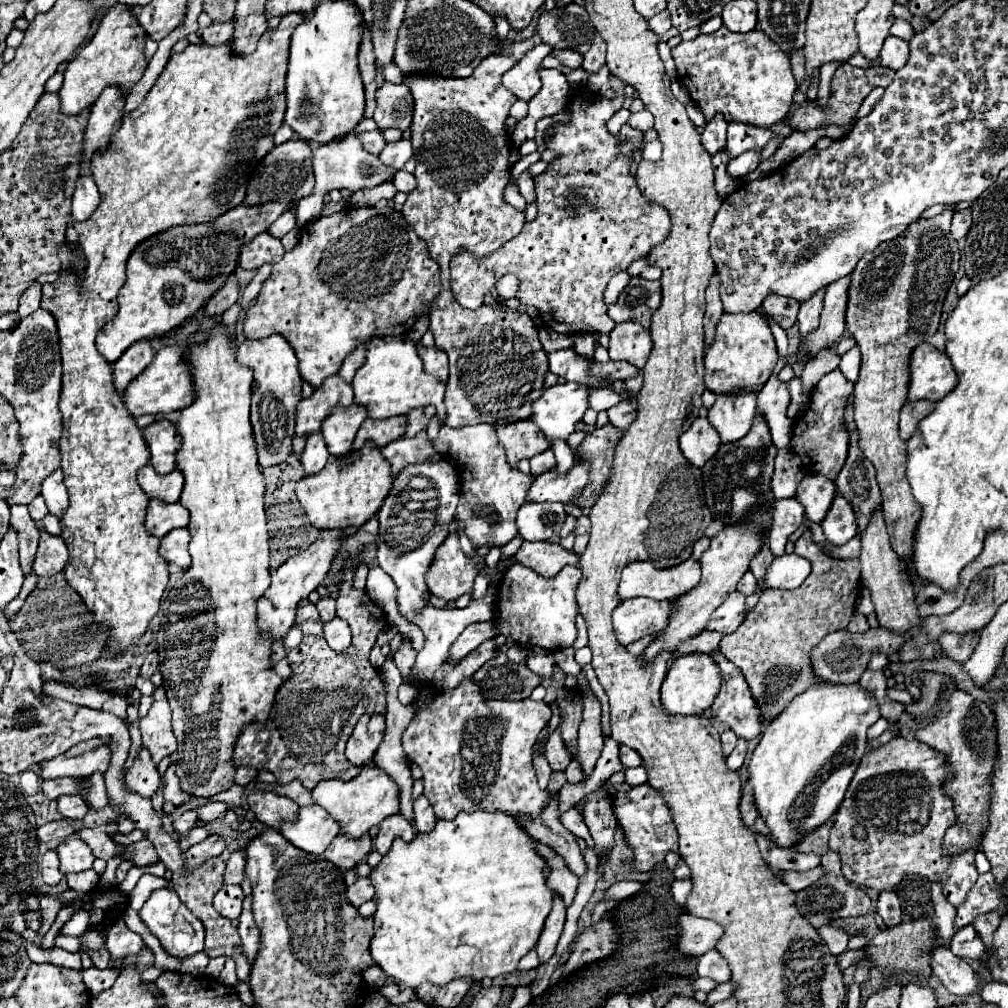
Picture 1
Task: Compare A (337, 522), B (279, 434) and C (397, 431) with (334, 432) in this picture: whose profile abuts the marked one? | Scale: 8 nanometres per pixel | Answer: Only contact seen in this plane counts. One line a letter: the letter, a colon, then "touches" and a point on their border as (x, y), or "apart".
A: touches (340, 457)
B: apart
C: touches (356, 433)

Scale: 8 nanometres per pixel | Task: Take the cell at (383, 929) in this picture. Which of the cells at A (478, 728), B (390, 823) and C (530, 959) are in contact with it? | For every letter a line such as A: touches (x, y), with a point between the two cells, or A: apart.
A: touches (478, 810)
B: touches (402, 840)
C: touches (524, 956)

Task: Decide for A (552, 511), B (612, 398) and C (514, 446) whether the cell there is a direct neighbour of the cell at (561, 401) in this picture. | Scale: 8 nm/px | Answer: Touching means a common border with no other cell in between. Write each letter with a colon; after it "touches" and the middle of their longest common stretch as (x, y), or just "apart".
A: apart
B: touches (588, 399)
C: touches (540, 430)

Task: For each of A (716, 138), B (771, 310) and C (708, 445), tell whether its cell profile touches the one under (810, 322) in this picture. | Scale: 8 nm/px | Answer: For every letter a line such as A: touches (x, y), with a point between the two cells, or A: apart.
A: apart
B: touches (797, 314)
C: apart

